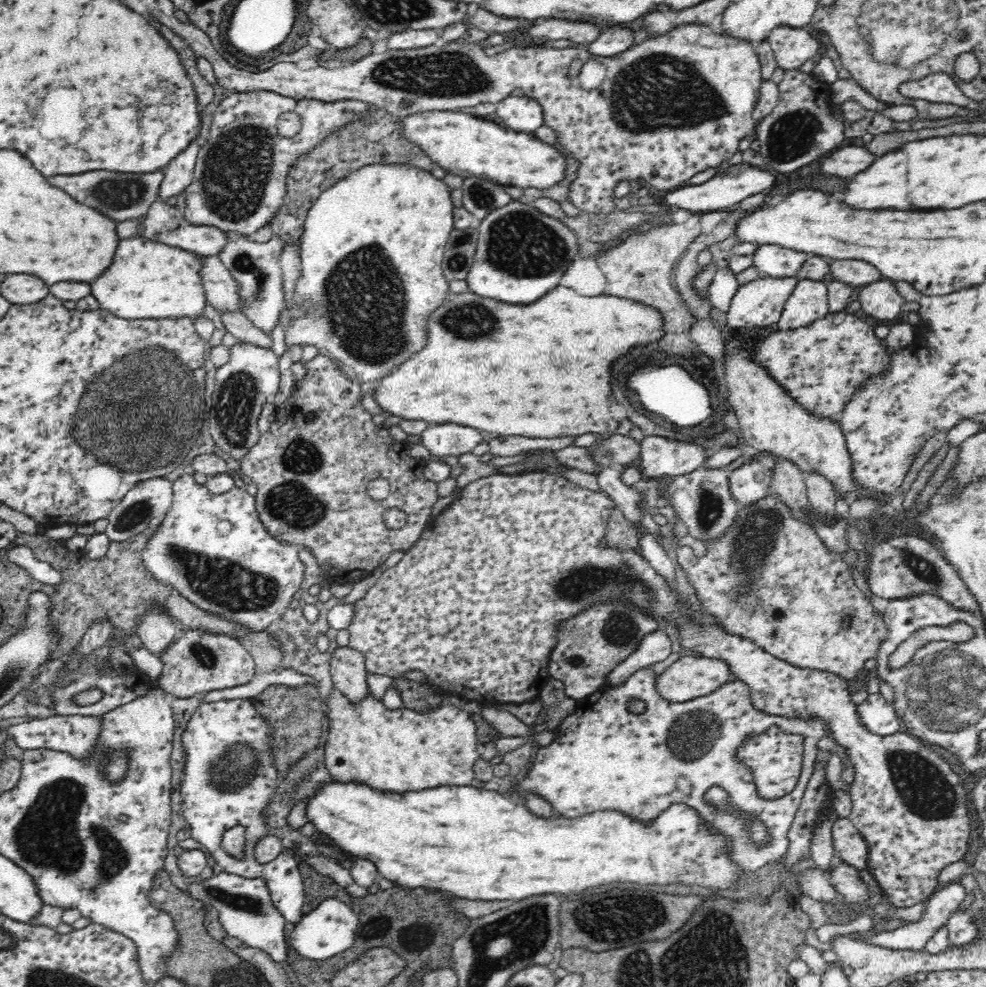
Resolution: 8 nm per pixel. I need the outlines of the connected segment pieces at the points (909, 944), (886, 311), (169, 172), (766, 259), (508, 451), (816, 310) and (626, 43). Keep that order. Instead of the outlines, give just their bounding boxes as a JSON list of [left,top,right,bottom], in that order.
[[856,880,966,951],[855,279,904,320],[157,142,200,201],[753,244,810,278],[489,436,574,457],[776,279,830,331],[587,28,635,56]]

